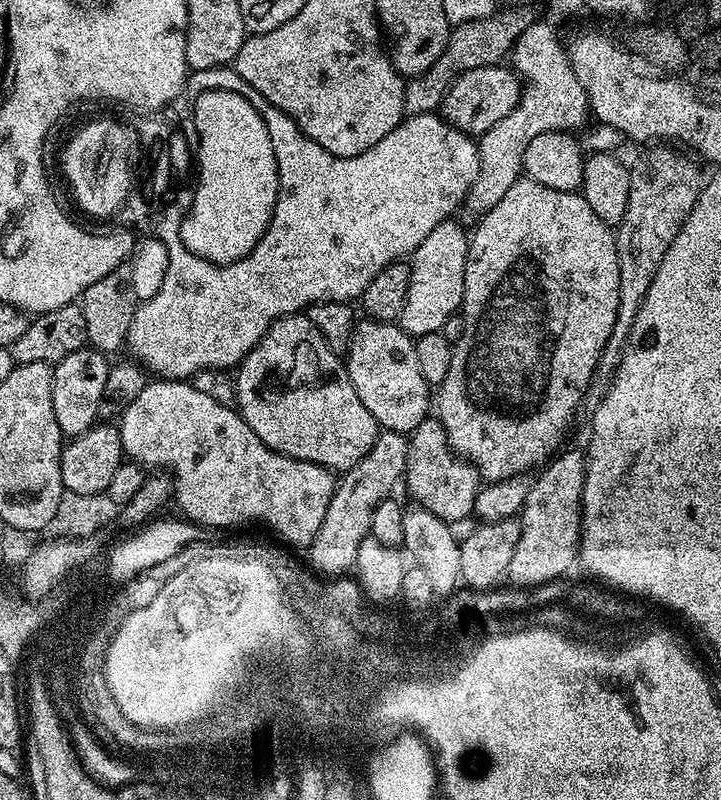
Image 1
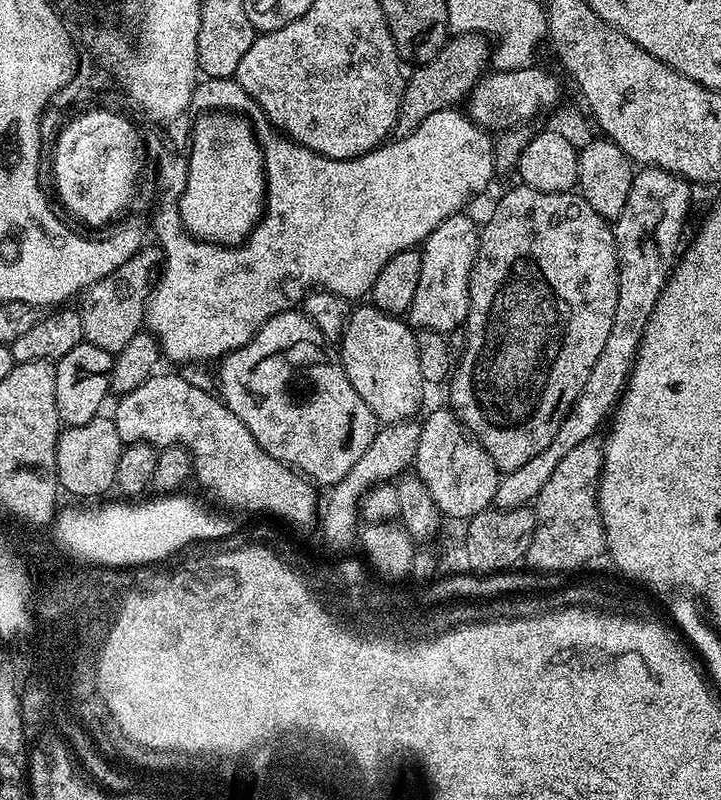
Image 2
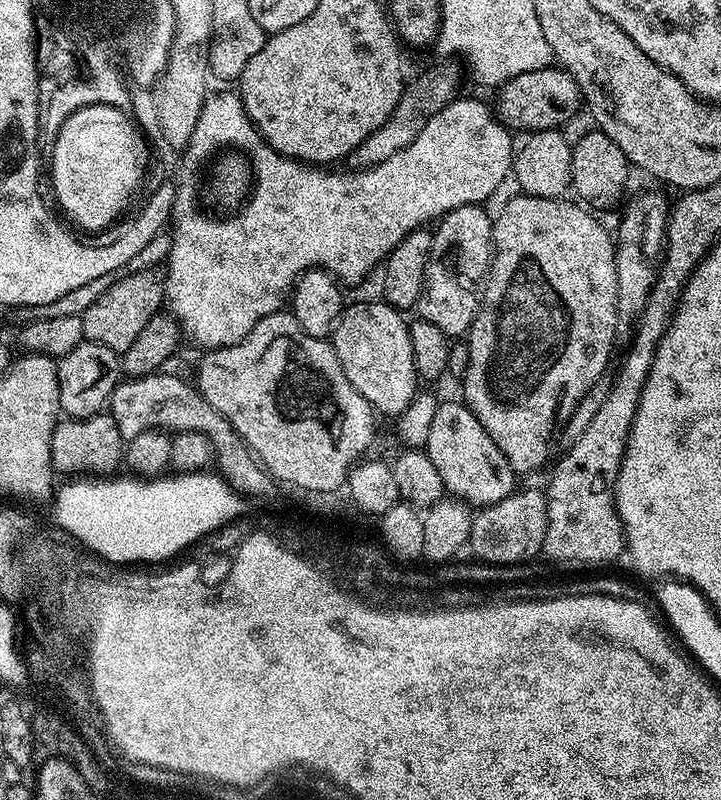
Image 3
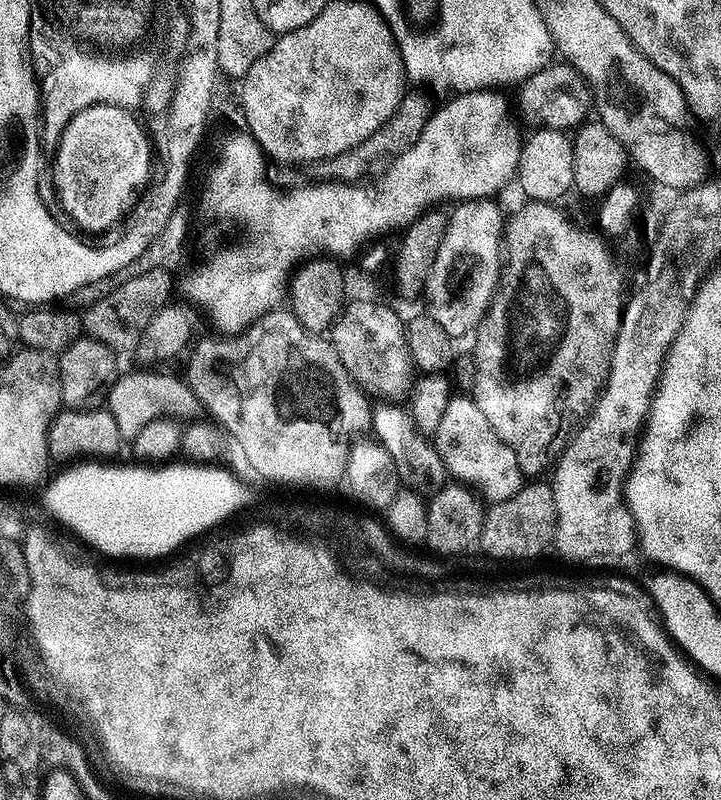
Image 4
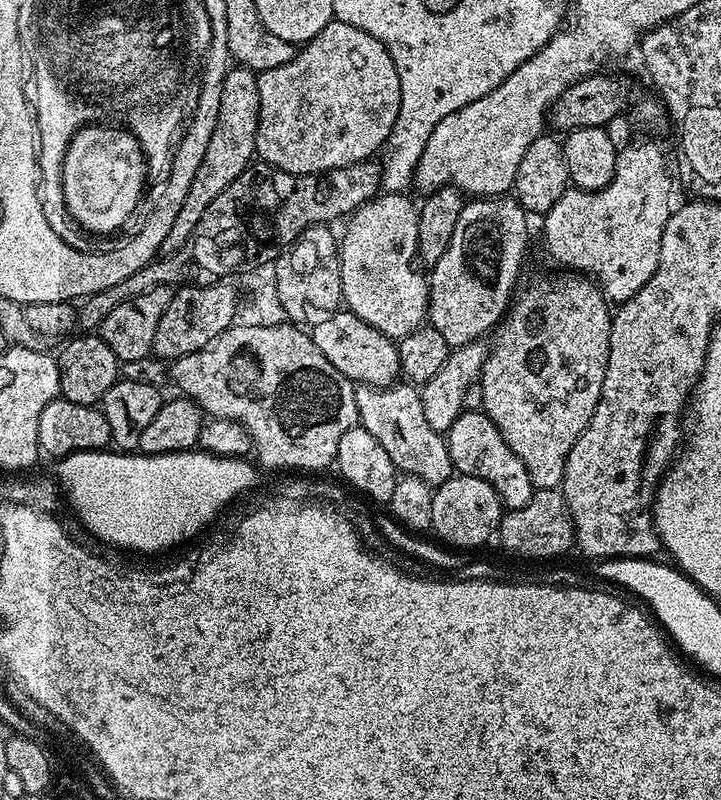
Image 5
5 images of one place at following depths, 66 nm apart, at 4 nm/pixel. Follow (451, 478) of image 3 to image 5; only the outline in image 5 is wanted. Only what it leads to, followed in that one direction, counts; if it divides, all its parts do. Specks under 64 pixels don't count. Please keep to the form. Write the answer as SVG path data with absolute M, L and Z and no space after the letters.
M465 410L456 417L446 433L448 453L452 459L452 467L459 475L482 478L494 486L500 495L503 507L511 510L526 506L533 494L530 474L526 474L526 466L522 466L522 458L506 446L506 438L494 426L494 422L482 410Z

